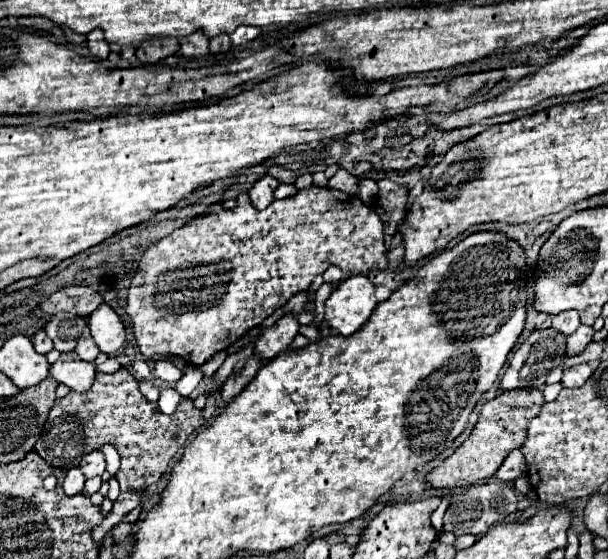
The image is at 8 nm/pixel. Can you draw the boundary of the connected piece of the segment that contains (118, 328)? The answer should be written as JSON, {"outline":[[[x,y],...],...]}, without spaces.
{"outline":[[[101,304],[89,318],[87,318],[87,326],[91,330],[91,336],[97,344],[97,348],[103,354],[113,356],[125,342],[125,326],[121,322],[121,318],[117,316],[117,312],[107,306]]]}

